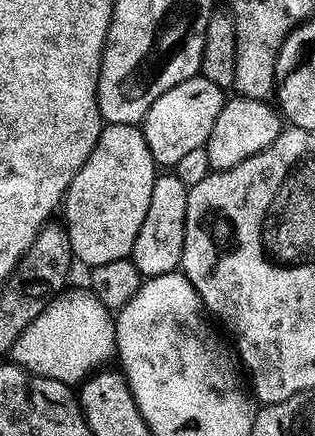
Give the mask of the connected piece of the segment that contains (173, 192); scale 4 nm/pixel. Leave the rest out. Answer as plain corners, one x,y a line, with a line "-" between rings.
176,174
158,175
155,186
151,186
151,203
147,206
143,226
139,226
139,234
135,237
135,246
131,257
142,277
158,276
180,269
183,258
183,238
187,230
188,193
189,189
183,182
179,182

